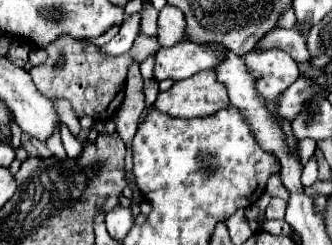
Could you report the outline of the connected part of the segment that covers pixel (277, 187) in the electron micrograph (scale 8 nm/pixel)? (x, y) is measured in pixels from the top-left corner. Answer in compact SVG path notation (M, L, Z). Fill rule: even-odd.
M279 172L271 175L271 177L268 179L265 192L271 197L279 197L283 198L284 200L289 199L288 190L282 184Z

